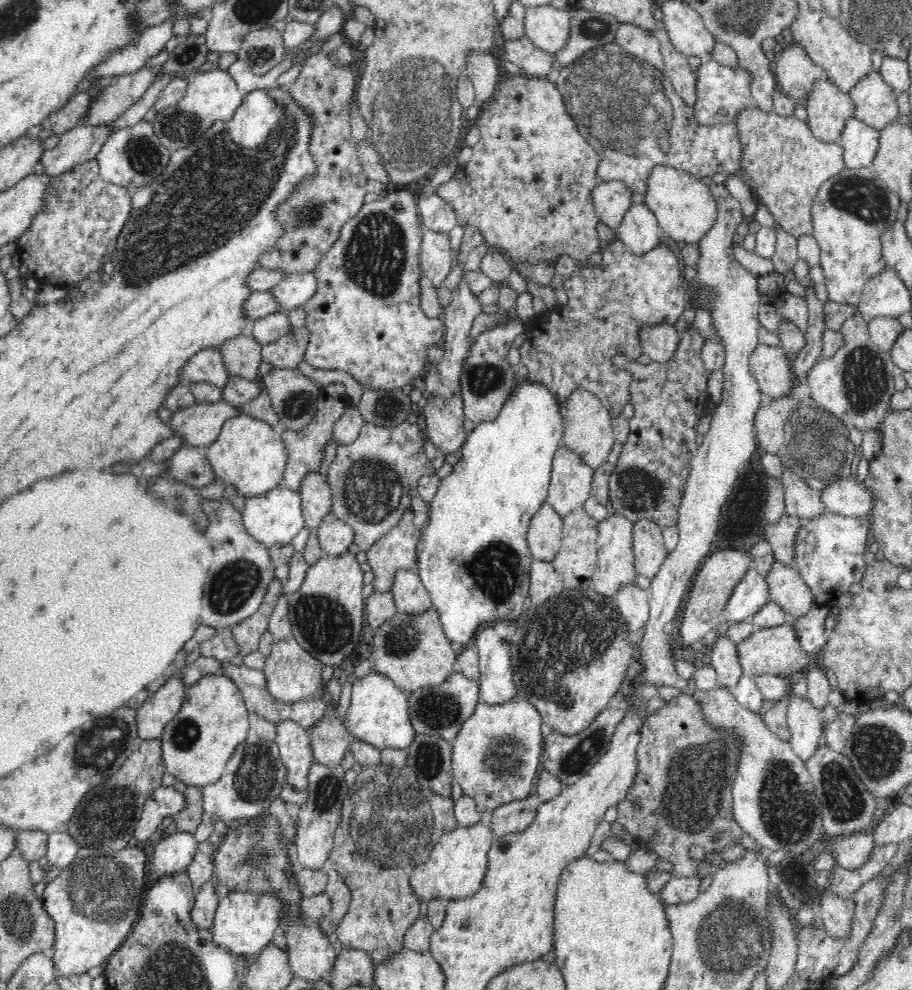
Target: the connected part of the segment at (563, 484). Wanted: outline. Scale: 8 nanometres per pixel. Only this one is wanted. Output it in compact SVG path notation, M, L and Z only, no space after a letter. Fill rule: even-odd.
M562 445L553 458L546 502L552 505L562 517L571 510L582 507L591 494L592 477L593 468L588 466L584 459L572 451L570 447Z

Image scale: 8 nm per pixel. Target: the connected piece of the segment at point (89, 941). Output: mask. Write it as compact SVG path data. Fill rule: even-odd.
M126 846L117 851L79 847L77 855L67 867L59 869L47 878L41 900L44 910L54 921L55 941L52 950L56 973L86 973L92 967L104 966L107 958L122 944L134 924L134 918L138 916L136 912L140 912L144 880L148 880L148 876L144 876L145 857L140 846Z

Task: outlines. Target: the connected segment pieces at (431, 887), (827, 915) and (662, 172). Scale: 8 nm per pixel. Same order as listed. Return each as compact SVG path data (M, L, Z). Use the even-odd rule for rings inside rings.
M481 821L471 825L459 824L451 831L443 832L432 852L429 852L428 860L412 870L412 888L419 900L428 902L434 897L452 900L475 893L483 881L488 850L493 842L492 829Z
M831 888L820 892L819 915L826 932L834 938L846 938L850 932L850 921L854 908L851 896L839 897Z
M655 164L647 176L645 194L645 203L658 220L661 230L676 242L696 244L716 222L716 203L709 187L699 177L675 165Z

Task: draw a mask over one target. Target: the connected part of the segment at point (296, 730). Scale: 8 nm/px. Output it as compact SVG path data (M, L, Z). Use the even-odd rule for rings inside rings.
M291 720L280 721L276 725L275 741L287 772L281 799L300 805L309 795L307 774L314 762L309 731Z

